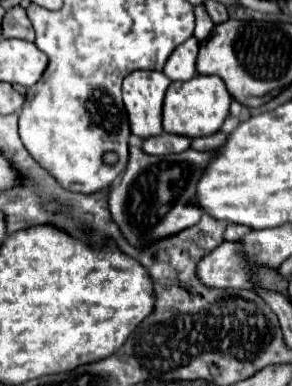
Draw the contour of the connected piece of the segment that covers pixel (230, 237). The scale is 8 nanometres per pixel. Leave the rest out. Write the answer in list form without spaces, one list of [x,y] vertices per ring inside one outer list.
[[[227,225],[225,233],[223,233],[223,241],[239,241],[249,231],[251,229],[245,229],[243,225]]]

